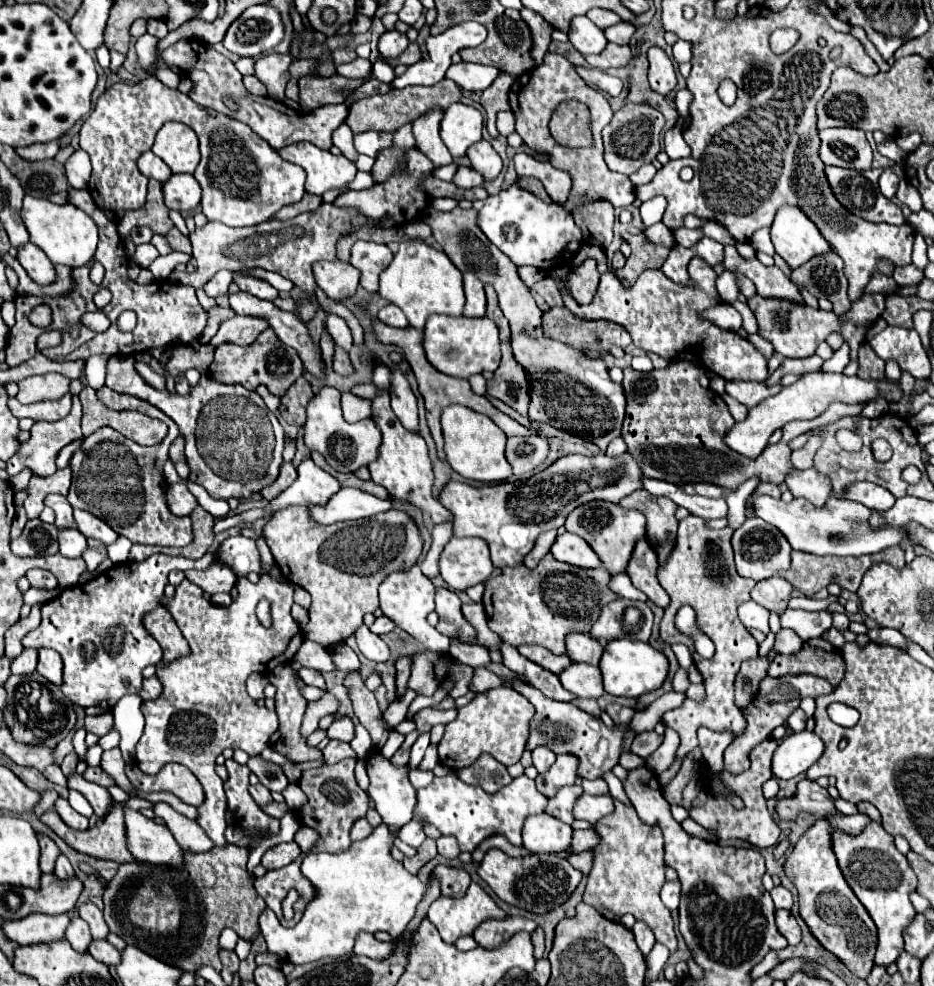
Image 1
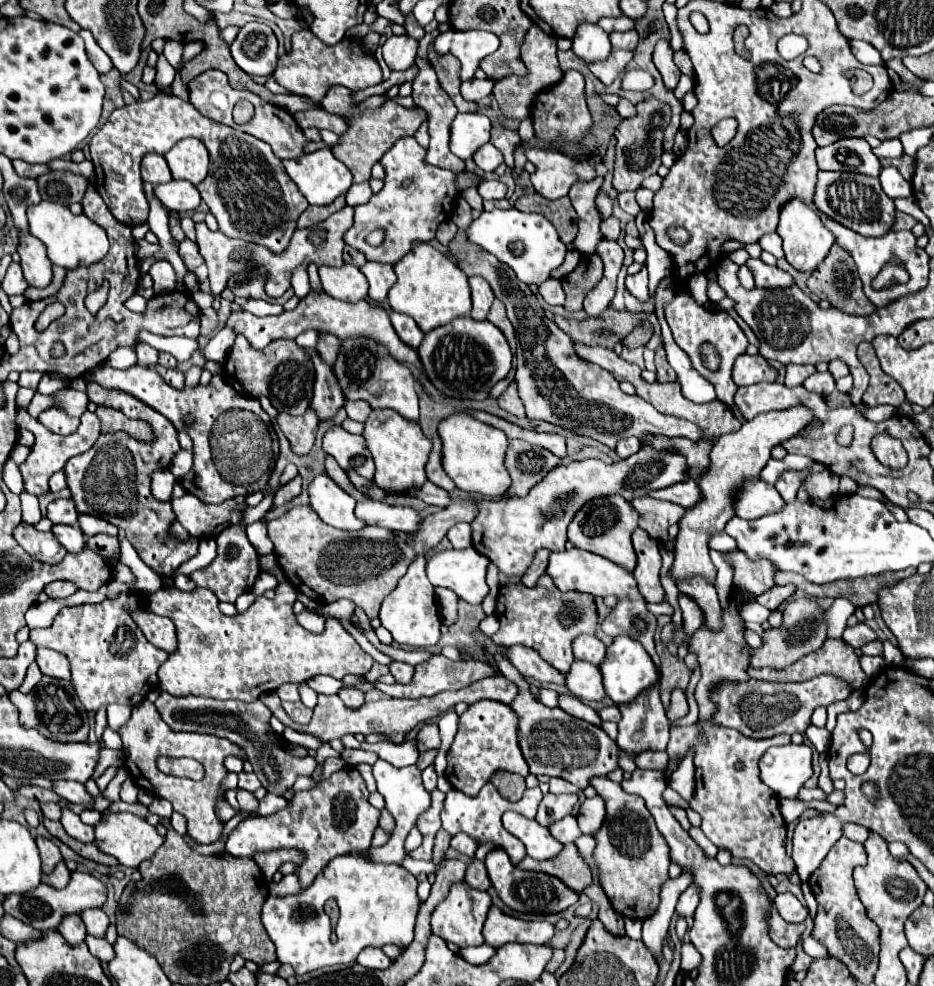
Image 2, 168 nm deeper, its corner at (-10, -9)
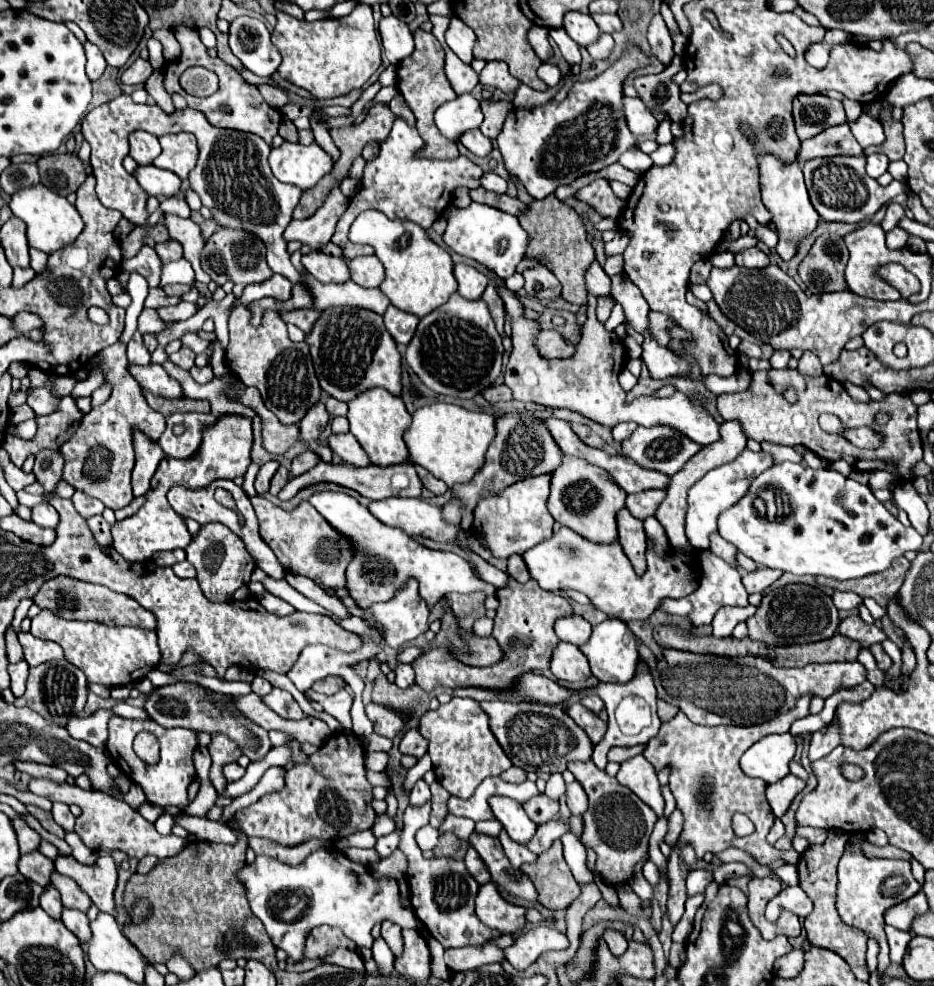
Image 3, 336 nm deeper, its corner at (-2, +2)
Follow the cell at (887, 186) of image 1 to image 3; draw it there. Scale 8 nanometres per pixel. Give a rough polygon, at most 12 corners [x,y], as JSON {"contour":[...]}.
{"contour":[[887,155],[867,157],[867,175],[881,177],[889,167]]}

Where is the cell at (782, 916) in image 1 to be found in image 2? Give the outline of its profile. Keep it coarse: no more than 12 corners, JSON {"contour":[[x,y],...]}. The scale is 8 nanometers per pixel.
{"contour":[[775,912],[767,916],[771,940],[793,948],[801,936],[787,936],[787,922]]}

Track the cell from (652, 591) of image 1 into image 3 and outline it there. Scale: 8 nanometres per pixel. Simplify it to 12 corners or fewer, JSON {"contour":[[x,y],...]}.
{"contour":[[617,513],[619,543],[637,575],[647,571],[643,521]]}

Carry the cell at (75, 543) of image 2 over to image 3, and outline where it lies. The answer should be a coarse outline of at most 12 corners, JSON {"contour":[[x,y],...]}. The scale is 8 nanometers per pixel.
{"contour":[[41,503],[33,507],[33,523],[57,529],[59,513],[53,505]]}

